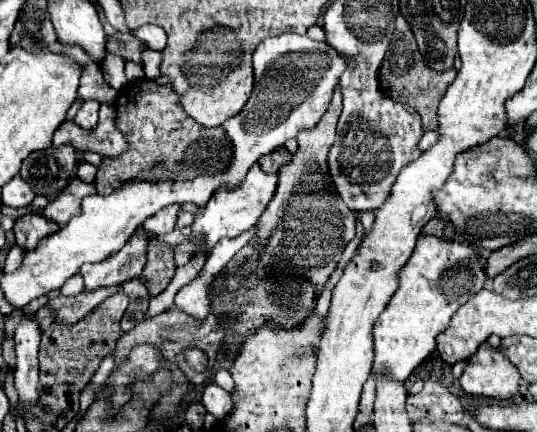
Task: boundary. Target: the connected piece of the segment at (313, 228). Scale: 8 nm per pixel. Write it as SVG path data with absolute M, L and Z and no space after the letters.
M336 87L334 89L334 97L326 109L326 113L322 115L322 119L312 127L312 129L302 129L298 133L298 151L292 155L290 163L286 163L280 171L278 171L278 191L272 199L272 203L268 205L268 209L264 211L262 219L260 219L260 231L256 233L258 239L266 239L266 247L262 247L262 251L258 251L258 255L252 255L248 259L248 263L240 269L240 273L246 271L254 271L260 277L266 277L266 271L270 271L270 267L282 267L282 271L294 271L294 275L302 275L306 279L310 279L316 287L322 287L328 277L332 275L332 271L336 269L344 247L348 245L348 241L354 239L354 213L342 203L342 199L338 199L334 181L330 179L328 173L328 151L334 143L336 137L336 123L342 111L342 93Z

